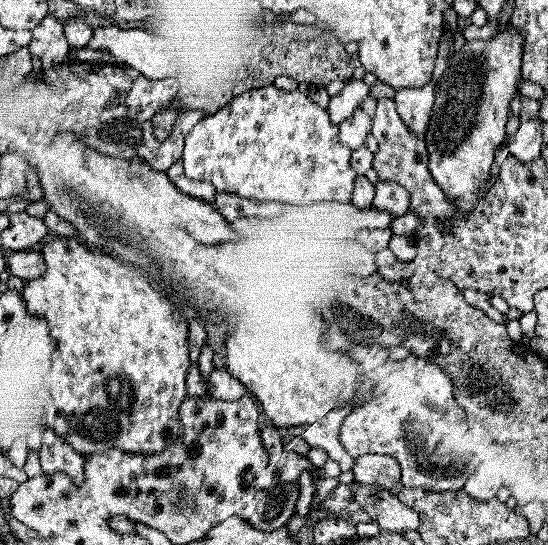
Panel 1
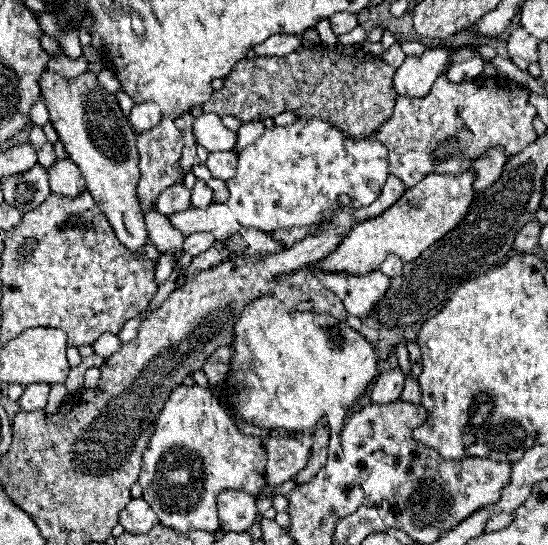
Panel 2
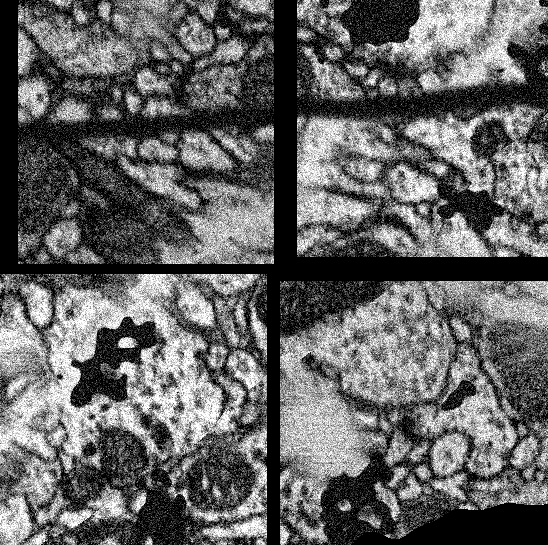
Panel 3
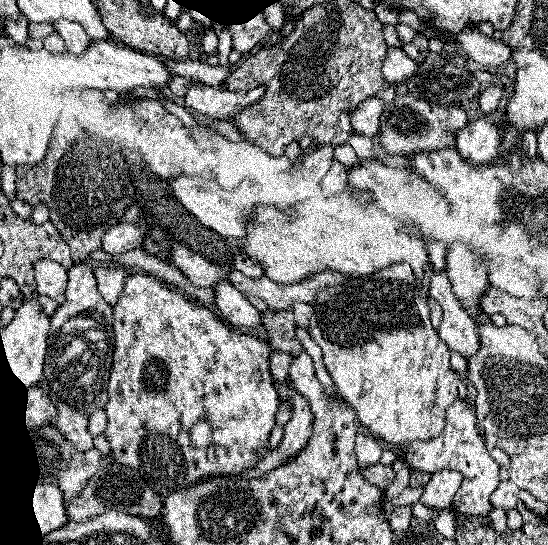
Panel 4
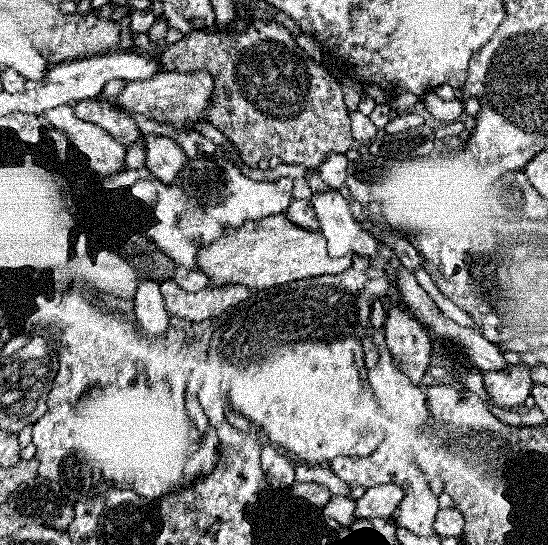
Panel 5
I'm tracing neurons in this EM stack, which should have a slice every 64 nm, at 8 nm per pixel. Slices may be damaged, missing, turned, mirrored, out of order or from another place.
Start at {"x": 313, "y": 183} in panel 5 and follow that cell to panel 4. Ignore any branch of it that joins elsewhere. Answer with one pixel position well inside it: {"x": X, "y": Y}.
{"x": 360, "y": 177}

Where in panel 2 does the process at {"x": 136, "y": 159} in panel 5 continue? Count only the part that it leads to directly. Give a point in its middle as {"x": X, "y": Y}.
{"x": 291, "y": 177}

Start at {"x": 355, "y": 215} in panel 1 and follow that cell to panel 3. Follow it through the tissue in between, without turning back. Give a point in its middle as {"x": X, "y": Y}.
{"x": 539, "y": 175}

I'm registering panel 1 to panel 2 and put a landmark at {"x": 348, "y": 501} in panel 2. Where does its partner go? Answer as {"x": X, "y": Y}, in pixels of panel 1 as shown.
{"x": 268, "y": 482}

